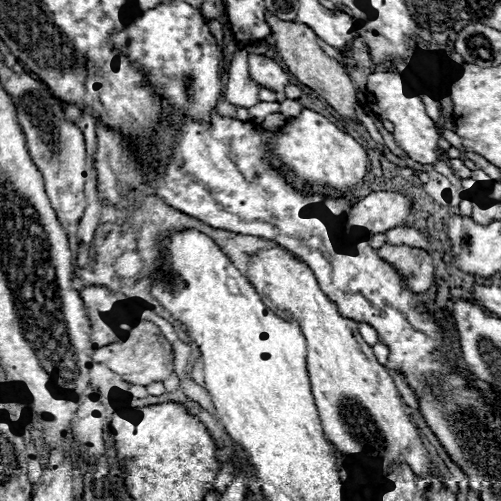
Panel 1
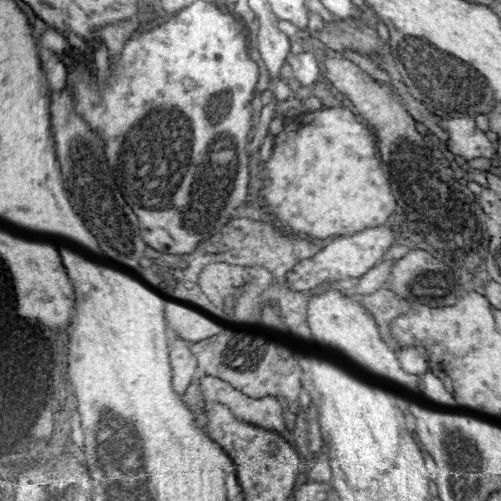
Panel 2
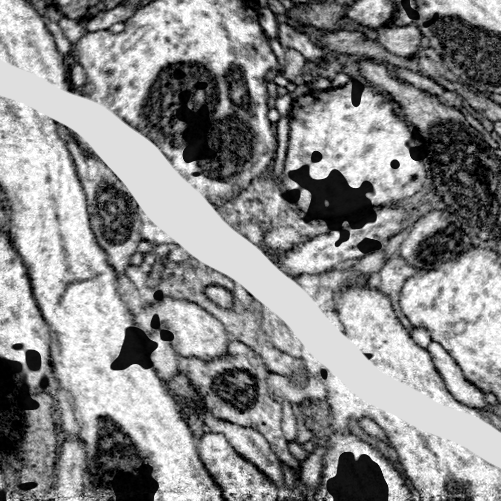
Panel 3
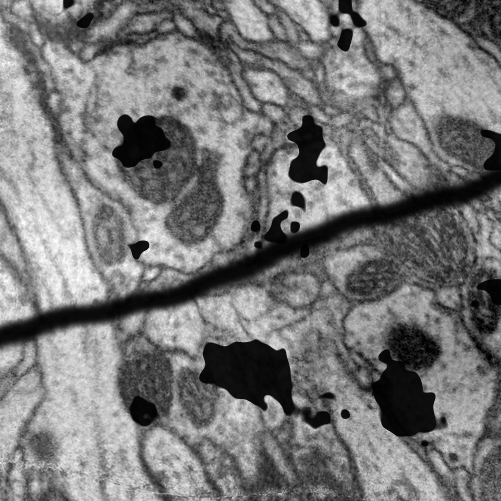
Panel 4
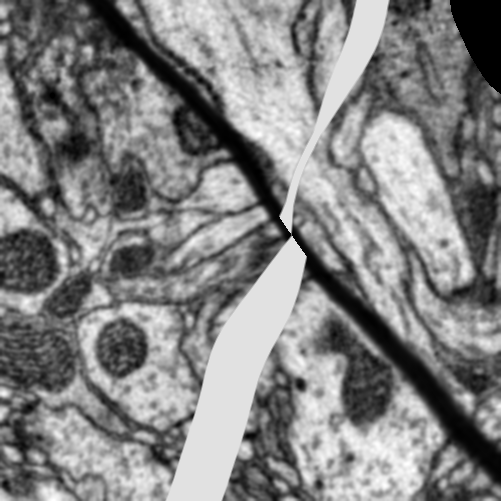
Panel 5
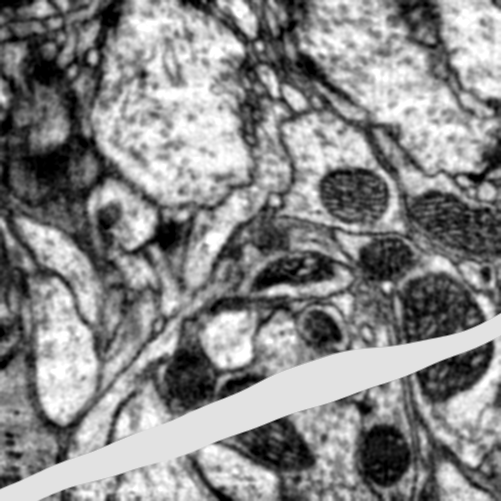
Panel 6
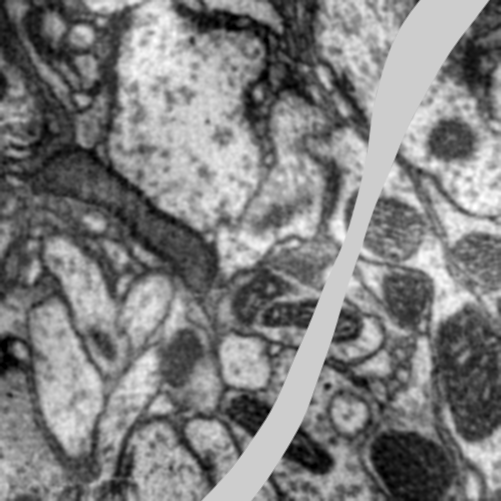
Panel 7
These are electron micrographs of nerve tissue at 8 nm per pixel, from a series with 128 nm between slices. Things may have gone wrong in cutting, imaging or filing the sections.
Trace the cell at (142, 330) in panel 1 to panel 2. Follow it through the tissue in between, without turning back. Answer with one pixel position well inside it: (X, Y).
(245, 348)

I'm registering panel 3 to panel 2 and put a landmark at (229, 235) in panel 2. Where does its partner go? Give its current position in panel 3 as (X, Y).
(250, 186)

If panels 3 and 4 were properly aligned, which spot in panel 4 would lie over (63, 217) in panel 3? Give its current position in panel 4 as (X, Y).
(55, 221)

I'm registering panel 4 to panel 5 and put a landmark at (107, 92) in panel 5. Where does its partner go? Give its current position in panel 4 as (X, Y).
(285, 462)

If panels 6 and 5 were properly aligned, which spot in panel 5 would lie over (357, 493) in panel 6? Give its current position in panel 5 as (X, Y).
(99, 84)

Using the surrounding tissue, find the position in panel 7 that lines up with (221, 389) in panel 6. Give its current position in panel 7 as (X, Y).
(222, 395)

